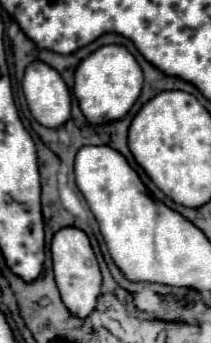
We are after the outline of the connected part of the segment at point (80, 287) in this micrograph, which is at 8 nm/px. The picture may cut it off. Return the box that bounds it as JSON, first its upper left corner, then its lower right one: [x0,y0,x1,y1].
[50,227,102,317]

